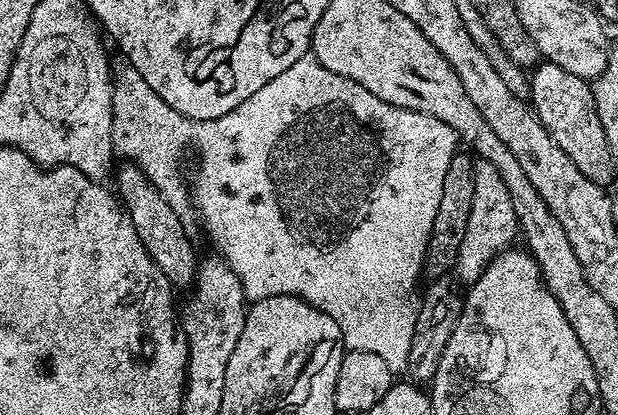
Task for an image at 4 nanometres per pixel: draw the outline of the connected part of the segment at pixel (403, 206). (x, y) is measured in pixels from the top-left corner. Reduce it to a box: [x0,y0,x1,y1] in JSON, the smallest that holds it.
[111,55,457,374]

